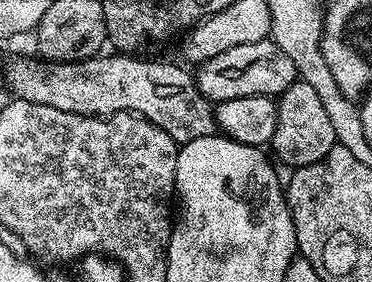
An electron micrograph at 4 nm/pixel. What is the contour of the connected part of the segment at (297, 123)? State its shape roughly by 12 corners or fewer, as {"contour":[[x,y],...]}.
{"contour":[[296,79],[277,98],[274,160],[300,169],[336,143],[317,91]]}

